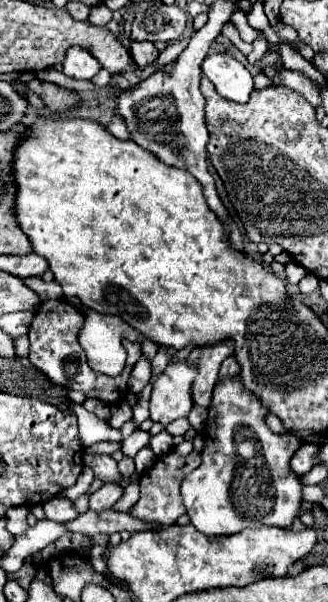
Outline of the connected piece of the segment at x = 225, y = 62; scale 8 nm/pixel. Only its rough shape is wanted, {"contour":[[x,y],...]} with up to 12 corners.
{"contour":[[230,53],[204,59],[218,95],[244,103],[252,73]]}

